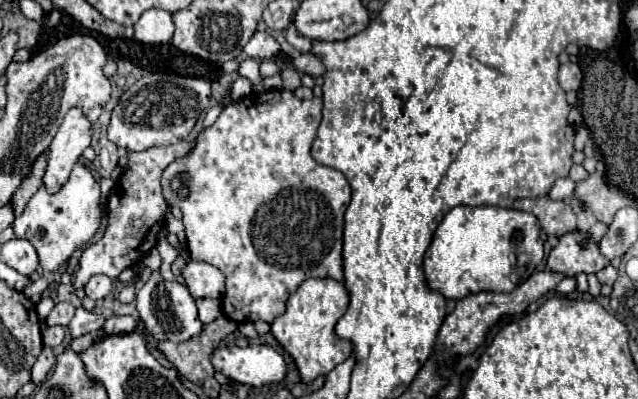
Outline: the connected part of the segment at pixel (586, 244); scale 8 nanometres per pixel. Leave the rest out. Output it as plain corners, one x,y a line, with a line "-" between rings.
579,231
563,235
547,259
547,267
553,273
561,273
565,277
577,277
579,273
597,273
605,265
609,265
609,261
599,253
597,243
593,243
587,233

